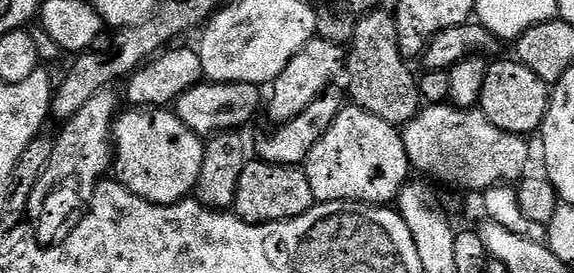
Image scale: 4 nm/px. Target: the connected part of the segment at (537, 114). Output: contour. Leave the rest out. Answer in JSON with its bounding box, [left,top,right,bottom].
[478,57,552,136]

